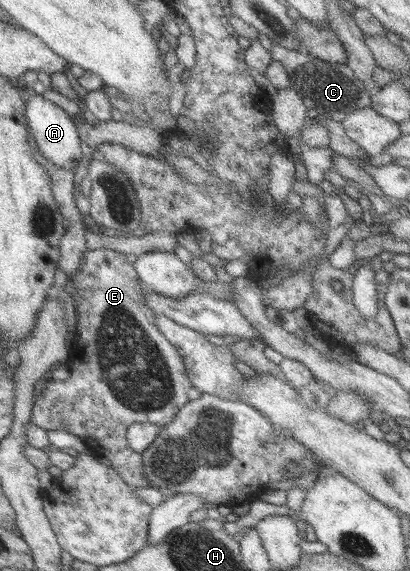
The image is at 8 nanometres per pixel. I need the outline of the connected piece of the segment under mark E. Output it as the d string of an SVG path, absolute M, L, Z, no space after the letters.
M109 248L86 249L82 254L78 270L67 282L74 287L76 295L76 332L74 346L80 354L67 354L64 363L68 366L68 377L61 381L46 378L37 388L33 398L30 423L42 430L67 430L80 438L85 446L92 440L102 448L102 456L110 462L110 468L129 486L146 487L143 479L141 454L132 450L126 442L125 430L134 422L148 422L164 426L172 421L176 412L192 394L181 356L154 326L154 317L144 305L144 294L136 272L125 260L125 255Z

